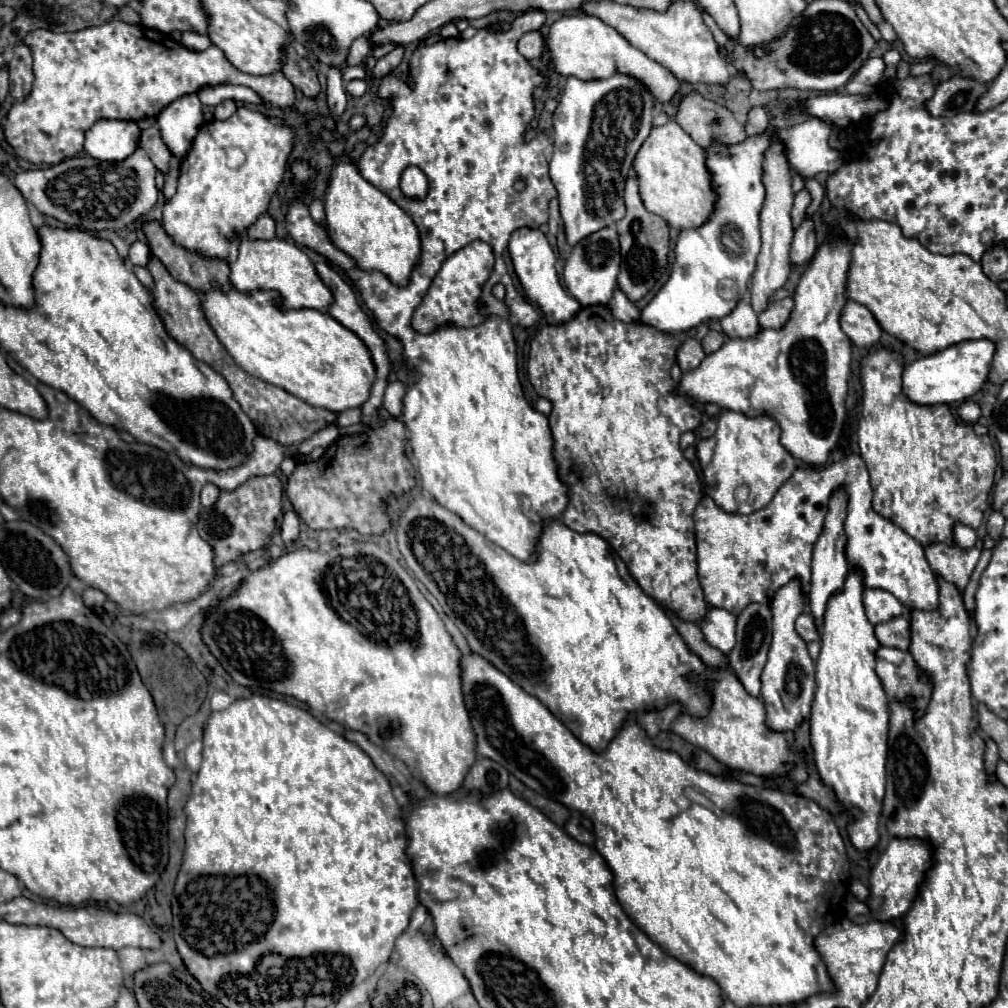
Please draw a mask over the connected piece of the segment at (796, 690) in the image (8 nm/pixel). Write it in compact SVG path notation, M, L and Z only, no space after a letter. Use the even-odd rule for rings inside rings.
M790 581L772 599L772 643L768 663L762 671L762 701L766 705L766 725L770 731L796 731L810 717L810 705L816 691L816 667L808 655L804 639L794 631L794 623L804 609L800 581Z

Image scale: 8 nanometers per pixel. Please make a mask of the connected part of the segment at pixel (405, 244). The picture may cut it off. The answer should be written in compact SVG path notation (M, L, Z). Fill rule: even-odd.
M340 161L338 165L332 167L330 177L328 177L328 189L324 195L324 211L326 211L326 229L332 239L332 243L348 253L360 269L366 271L382 271L384 275L390 277L396 285L406 285L410 279L410 273L414 265L420 261L420 237L414 221L410 215L406 215L386 193L370 185L358 171L354 163L344 163Z

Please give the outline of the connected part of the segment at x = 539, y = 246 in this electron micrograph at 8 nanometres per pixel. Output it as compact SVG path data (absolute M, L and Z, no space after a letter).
M530 227L516 229L510 237L508 251L510 251L512 263L514 263L514 271L520 279L520 285L524 287L526 295L542 307L548 323L570 321L570 317L574 317L578 313L580 303L574 297L570 297L558 281L558 273L556 273L556 267L554 267L556 257L554 257L554 251L548 245L546 235L540 229L530 229Z

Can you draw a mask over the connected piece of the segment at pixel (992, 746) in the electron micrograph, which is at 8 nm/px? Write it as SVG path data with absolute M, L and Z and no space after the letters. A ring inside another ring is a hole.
M986 737L986 771L992 777L994 777L996 763L998 763L998 747L996 747L996 743L990 737Z

